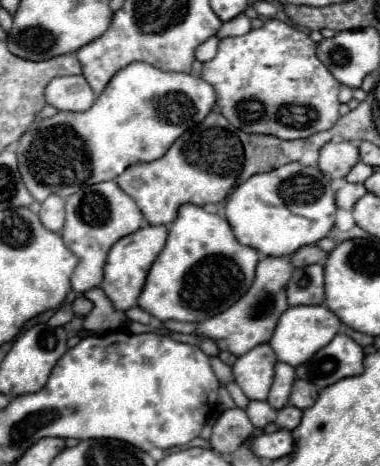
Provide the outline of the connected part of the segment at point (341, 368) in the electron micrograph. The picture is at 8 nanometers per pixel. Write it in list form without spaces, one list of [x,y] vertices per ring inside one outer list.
[[[337,334],[331,344],[321,348],[313,358],[295,368],[297,378],[309,380],[319,390],[347,376],[363,372],[363,348],[345,334]]]

